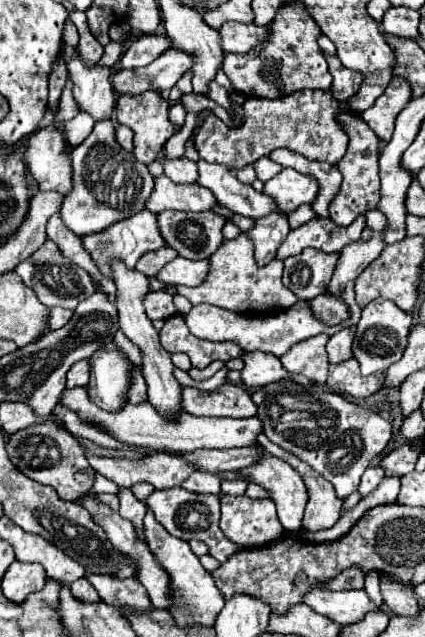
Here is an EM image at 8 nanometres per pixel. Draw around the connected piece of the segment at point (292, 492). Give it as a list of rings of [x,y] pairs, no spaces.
[[[268,453],[258,465],[244,469],[244,473],[250,475],[252,483],[258,483],[272,493],[270,497],[276,501],[278,519],[284,525],[284,529],[300,529],[304,507],[308,501],[302,477],[288,463]]]

